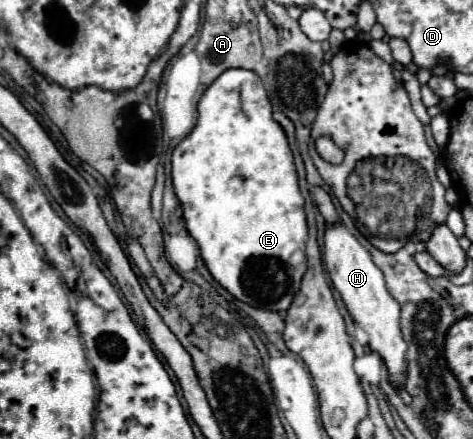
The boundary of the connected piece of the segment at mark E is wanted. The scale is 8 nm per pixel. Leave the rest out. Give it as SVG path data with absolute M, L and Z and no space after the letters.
M240 68L226 70L200 96L196 126L172 152L172 182L184 210L186 230L200 244L202 258L214 280L234 298L254 308L288 310L306 272L306 262L290 262L290 256L296 250L306 250L308 226L294 156L282 126L272 118L268 94L256 74Z

